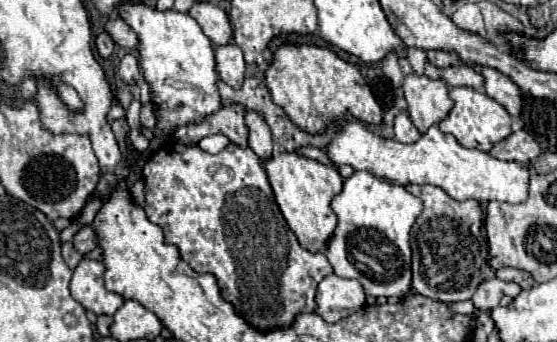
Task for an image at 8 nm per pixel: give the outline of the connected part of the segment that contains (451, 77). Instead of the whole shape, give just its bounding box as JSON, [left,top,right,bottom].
[426,64,484,90]

